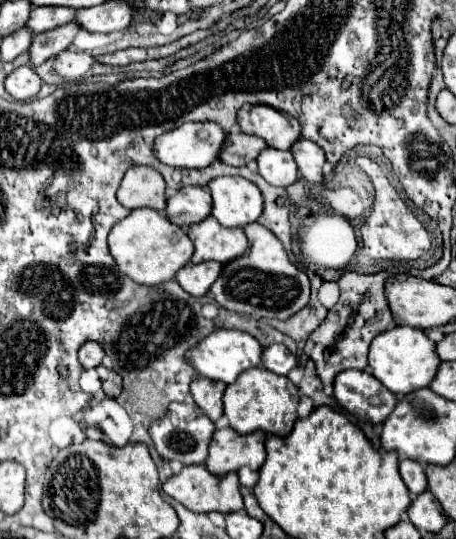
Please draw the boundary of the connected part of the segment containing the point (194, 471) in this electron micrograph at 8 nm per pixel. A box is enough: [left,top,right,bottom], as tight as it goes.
[162,465,244,513]

